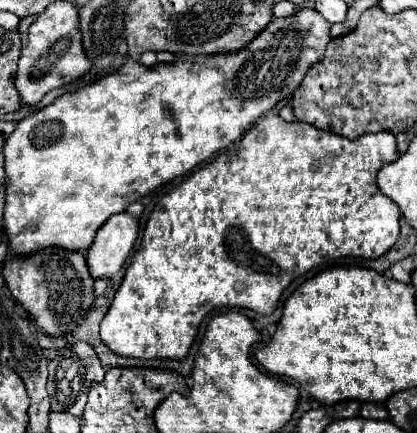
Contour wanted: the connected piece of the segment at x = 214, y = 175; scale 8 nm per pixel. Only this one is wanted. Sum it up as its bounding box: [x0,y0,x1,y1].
[100,117,400,361]

